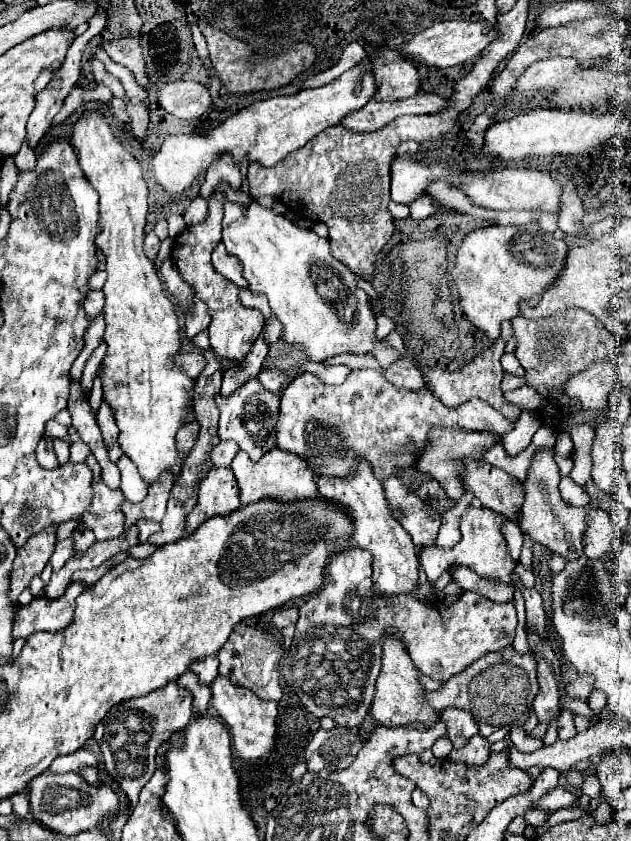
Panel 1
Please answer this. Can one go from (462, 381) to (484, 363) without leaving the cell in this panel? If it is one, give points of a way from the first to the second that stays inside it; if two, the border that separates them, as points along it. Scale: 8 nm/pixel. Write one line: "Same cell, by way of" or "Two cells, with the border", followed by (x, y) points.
Same cell, by way of (474, 372)

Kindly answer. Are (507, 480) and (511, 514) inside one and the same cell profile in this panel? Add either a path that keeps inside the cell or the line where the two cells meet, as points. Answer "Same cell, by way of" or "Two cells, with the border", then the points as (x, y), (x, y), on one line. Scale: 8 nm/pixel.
Same cell, by way of (506, 497)

